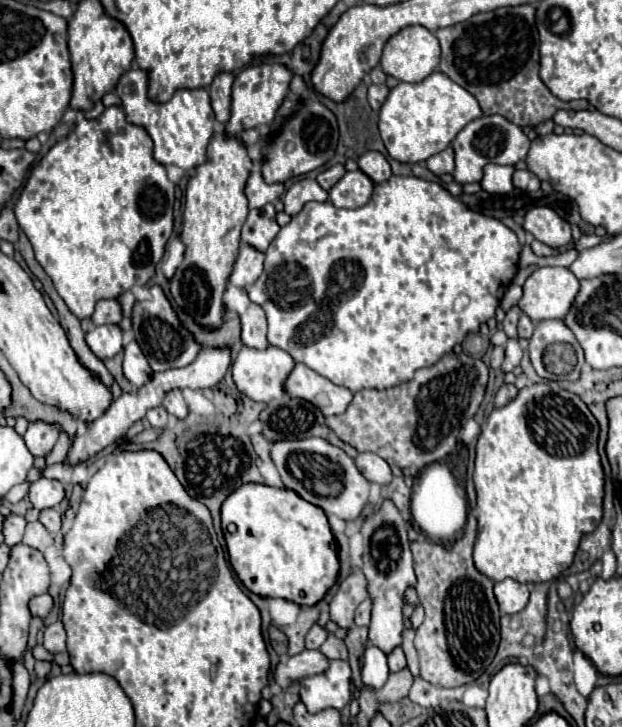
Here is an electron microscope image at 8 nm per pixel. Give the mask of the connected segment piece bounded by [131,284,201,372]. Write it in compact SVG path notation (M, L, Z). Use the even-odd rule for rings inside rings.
M153 284L149 288L151 292L151 300L143 300L143 302L135 302L133 306L133 314L131 314L131 326L133 326L133 334L137 344L141 346L145 358L149 360L151 370L159 372L159 370L169 370L169 368L183 368L187 364L191 364L197 356L197 352L201 350L201 346L193 340L193 336L181 326L181 322L177 320L169 300L165 298L163 290Z

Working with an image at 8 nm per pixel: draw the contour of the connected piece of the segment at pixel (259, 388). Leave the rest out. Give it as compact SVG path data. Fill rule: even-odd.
M243 346L233 362L233 380L239 388L239 392L249 396L251 400L269 402L273 398L285 398L283 382L289 376L289 372L293 370L293 366L295 366L293 358L277 346L267 346L265 350L253 350L249 346Z

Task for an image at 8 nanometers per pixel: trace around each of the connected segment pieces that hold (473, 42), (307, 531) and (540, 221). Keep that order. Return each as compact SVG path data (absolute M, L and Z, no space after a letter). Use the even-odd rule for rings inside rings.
M515 6L515 8L499 8L485 14L475 14L467 22L453 24L449 28L441 28L435 32L441 44L441 64L439 70L445 72L453 82L463 86L467 92L471 92L479 104L483 114L501 114L507 120L511 120L517 126L531 126L553 118L553 114L561 108L571 110L587 110L589 102L575 100L575 102L563 102L555 98L549 88L539 78L539 36L535 28L535 8L533 6Z
M247 482L221 504L221 522L229 562L237 578L253 594L313 606L335 584L339 560L327 516L297 492ZM231 524L235 530L229 530Z
M549 206L531 208L525 214L523 228L551 248L559 248L571 242L571 224Z

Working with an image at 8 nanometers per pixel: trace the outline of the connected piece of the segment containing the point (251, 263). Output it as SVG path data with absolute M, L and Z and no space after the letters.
M241 242L239 256L233 266L233 274L229 278L229 284L237 286L237 288L249 288L263 272L263 260L265 260L263 252L249 246L247 242Z

